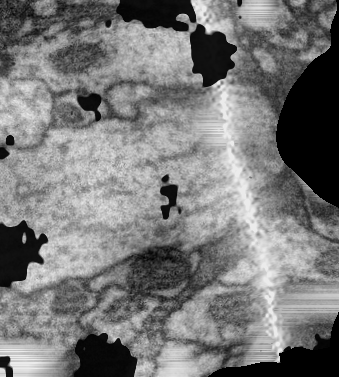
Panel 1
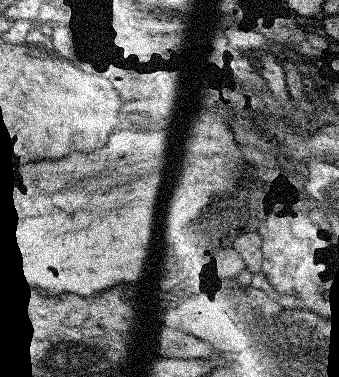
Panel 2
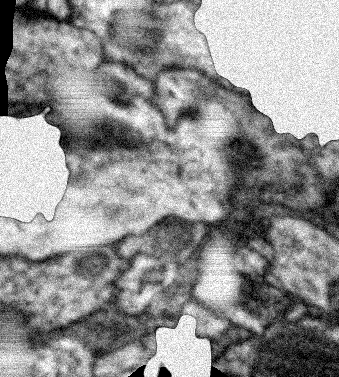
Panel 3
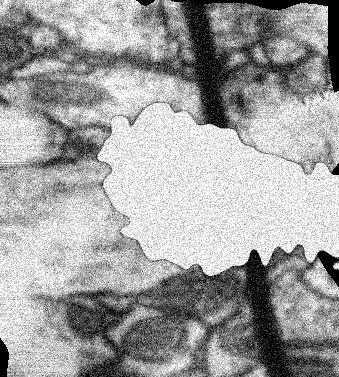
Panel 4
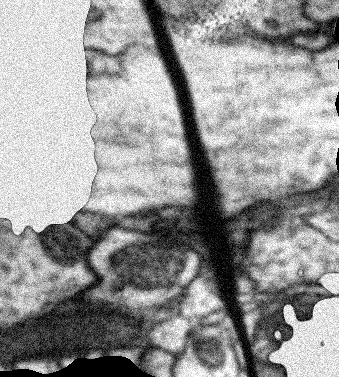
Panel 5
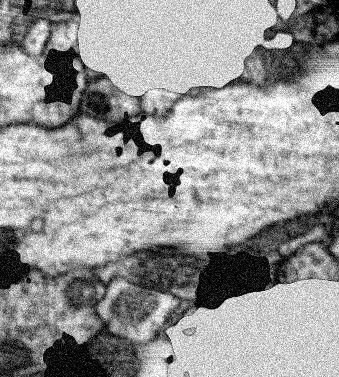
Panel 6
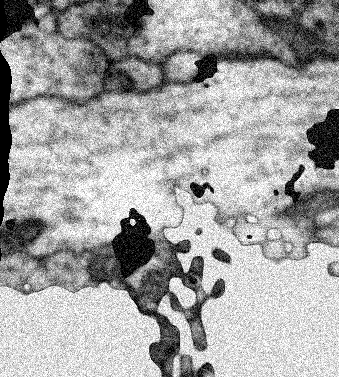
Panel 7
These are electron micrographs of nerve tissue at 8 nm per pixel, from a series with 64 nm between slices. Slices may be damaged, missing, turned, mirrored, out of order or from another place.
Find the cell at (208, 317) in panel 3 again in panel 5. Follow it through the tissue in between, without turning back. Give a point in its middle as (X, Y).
(173, 337)

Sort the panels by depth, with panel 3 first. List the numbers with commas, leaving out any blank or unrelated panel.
3, 2, 1, 6, 7, 4, 5

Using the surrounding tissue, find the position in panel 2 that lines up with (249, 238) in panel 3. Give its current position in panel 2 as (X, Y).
(231, 237)

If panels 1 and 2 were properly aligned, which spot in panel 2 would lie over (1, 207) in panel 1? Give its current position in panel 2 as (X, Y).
(51, 213)

